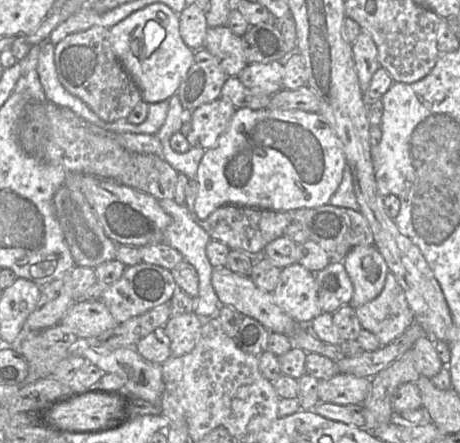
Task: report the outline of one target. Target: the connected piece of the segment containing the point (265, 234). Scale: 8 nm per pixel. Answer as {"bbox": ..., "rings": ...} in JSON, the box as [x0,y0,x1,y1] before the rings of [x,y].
{"bbox":[185,179,293,260],"rings":[[[195,179],[189,180],[186,189],[185,206],[192,214],[193,220],[201,226],[211,237],[230,250],[242,250],[256,260],[262,255],[265,247],[273,240],[284,236],[285,229],[293,222],[292,211],[274,211],[227,204],[212,212],[206,219],[197,217],[194,210],[195,200],[199,190],[199,183]]]}

